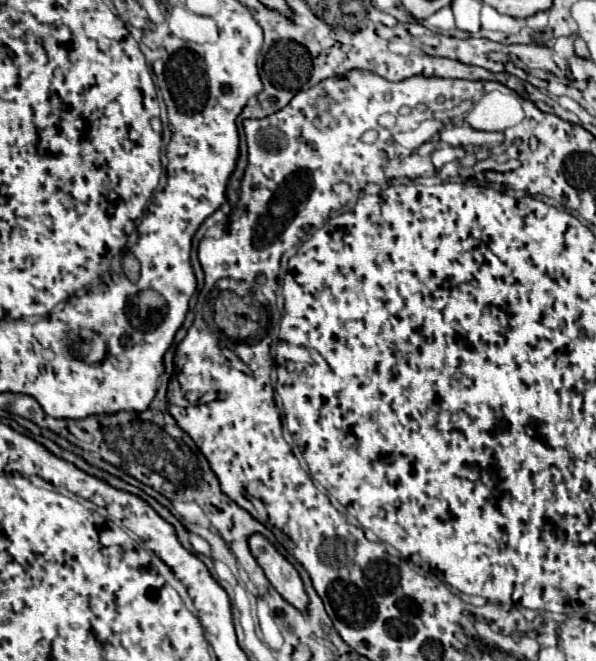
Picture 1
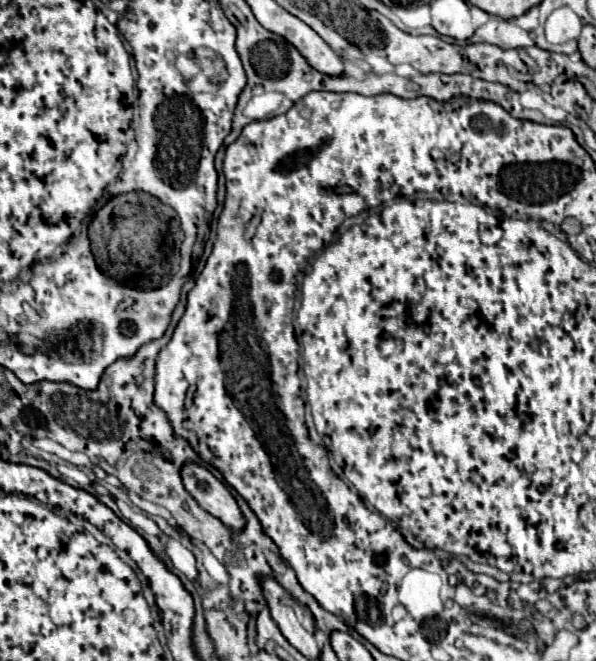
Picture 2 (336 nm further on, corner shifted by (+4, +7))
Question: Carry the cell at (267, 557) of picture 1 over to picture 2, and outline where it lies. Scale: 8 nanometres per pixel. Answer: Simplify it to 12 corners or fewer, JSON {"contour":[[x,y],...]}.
{"contour":[[186,462],[180,476],[206,512],[234,530],[244,528],[236,500],[200,464]]}

